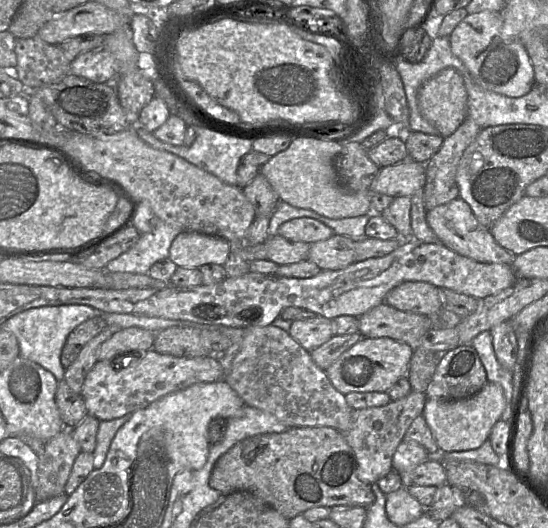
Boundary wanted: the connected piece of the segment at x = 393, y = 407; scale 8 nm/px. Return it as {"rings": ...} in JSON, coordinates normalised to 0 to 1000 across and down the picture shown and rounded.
{"rings":[[[750,741],[703,769],[644,775],[641,811],[624,818],[651,875],[651,903],[668,917],[688,915],[715,890],[715,867],[755,794],[772,782],[777,746]]]}

